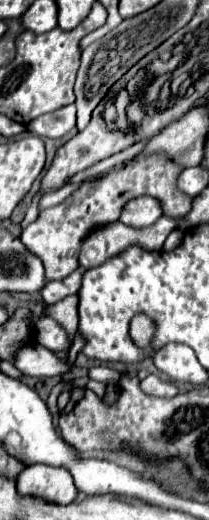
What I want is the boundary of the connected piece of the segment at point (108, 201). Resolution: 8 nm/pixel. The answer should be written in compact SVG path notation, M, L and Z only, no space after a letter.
M149 156L149 160L141 160L137 164L131 164L123 170L109 174L103 180L85 184L81 186L81 190L77 190L73 196L69 196L69 200L65 200L57 208L49 208L41 212L37 220L23 230L21 242L25 244L25 248L29 248L29 252L33 252L43 262L47 280L61 280L79 268L77 262L79 246L83 238L89 234L89 230L93 230L95 224L107 224L119 220L121 208L125 206L127 200L137 198L141 194L149 194L161 200L167 216L177 218L177 214L181 216L187 214L191 208L191 198L175 188L175 180L179 172L181 168L177 168L171 160L165 160L161 156Z

